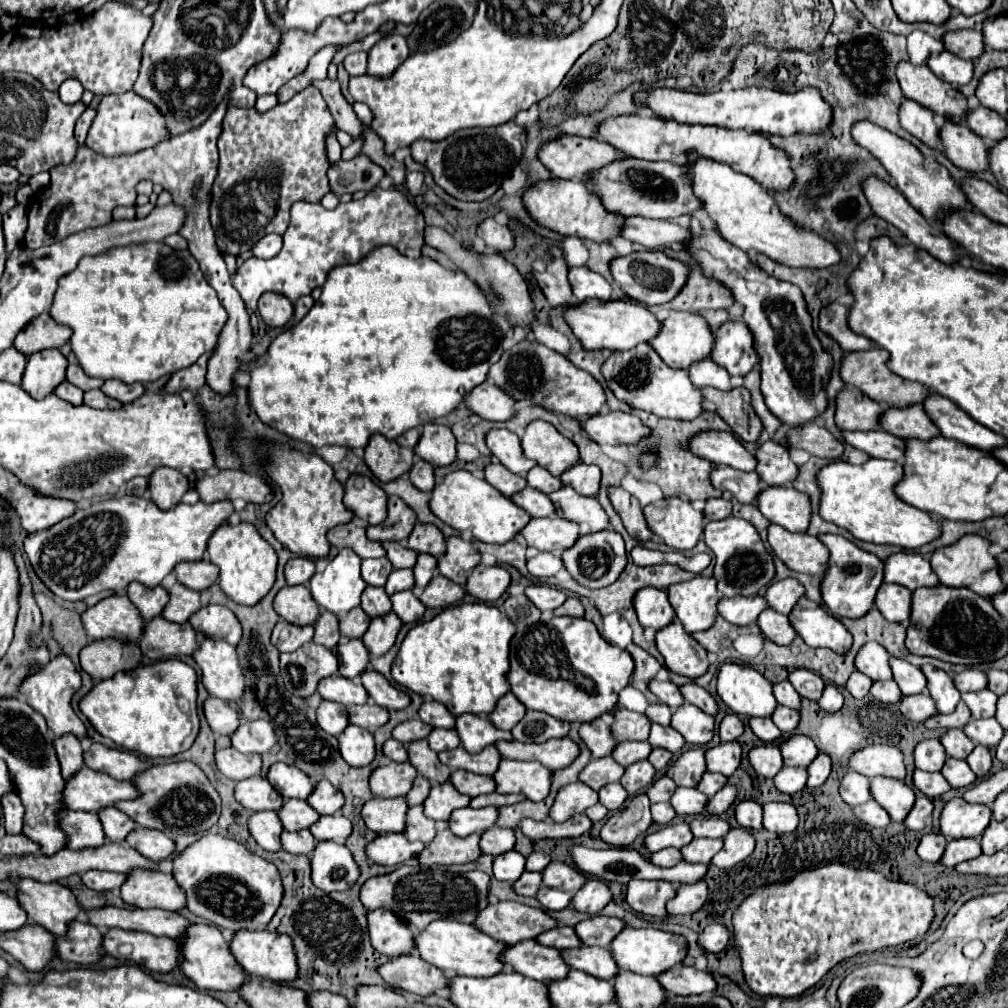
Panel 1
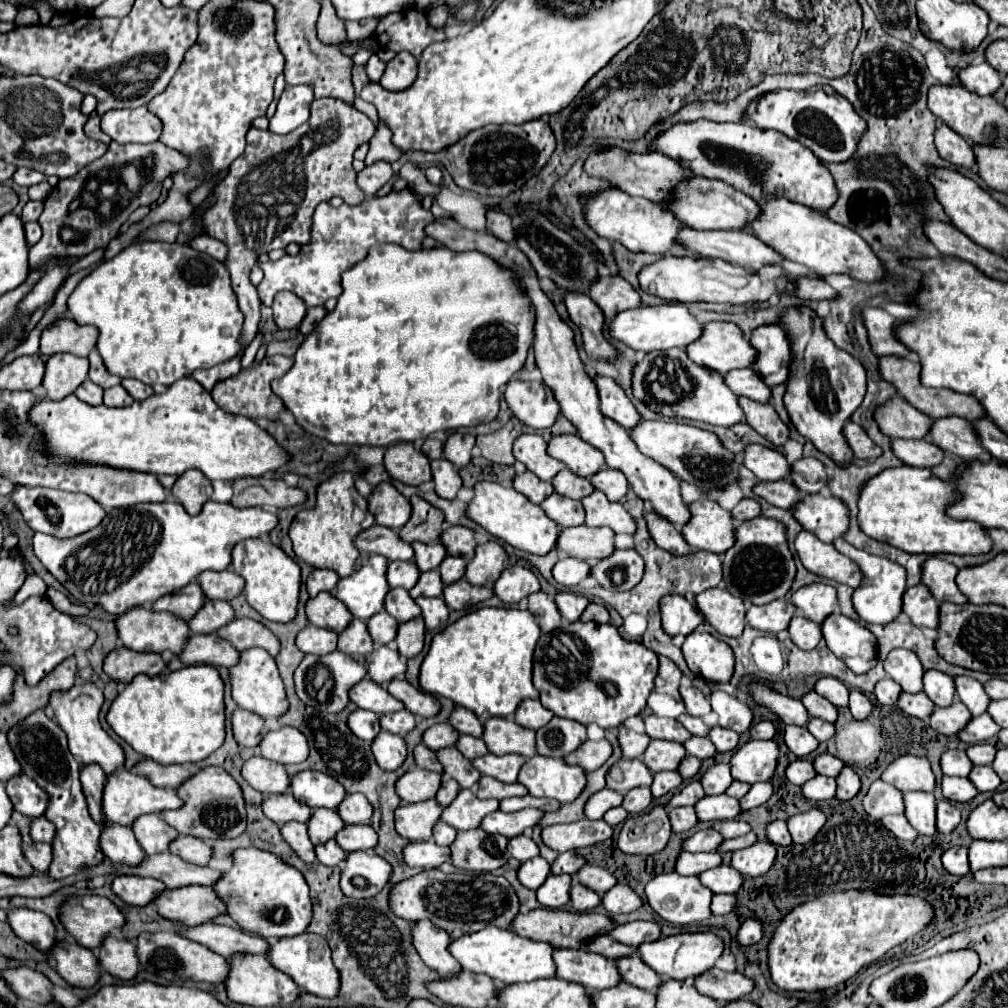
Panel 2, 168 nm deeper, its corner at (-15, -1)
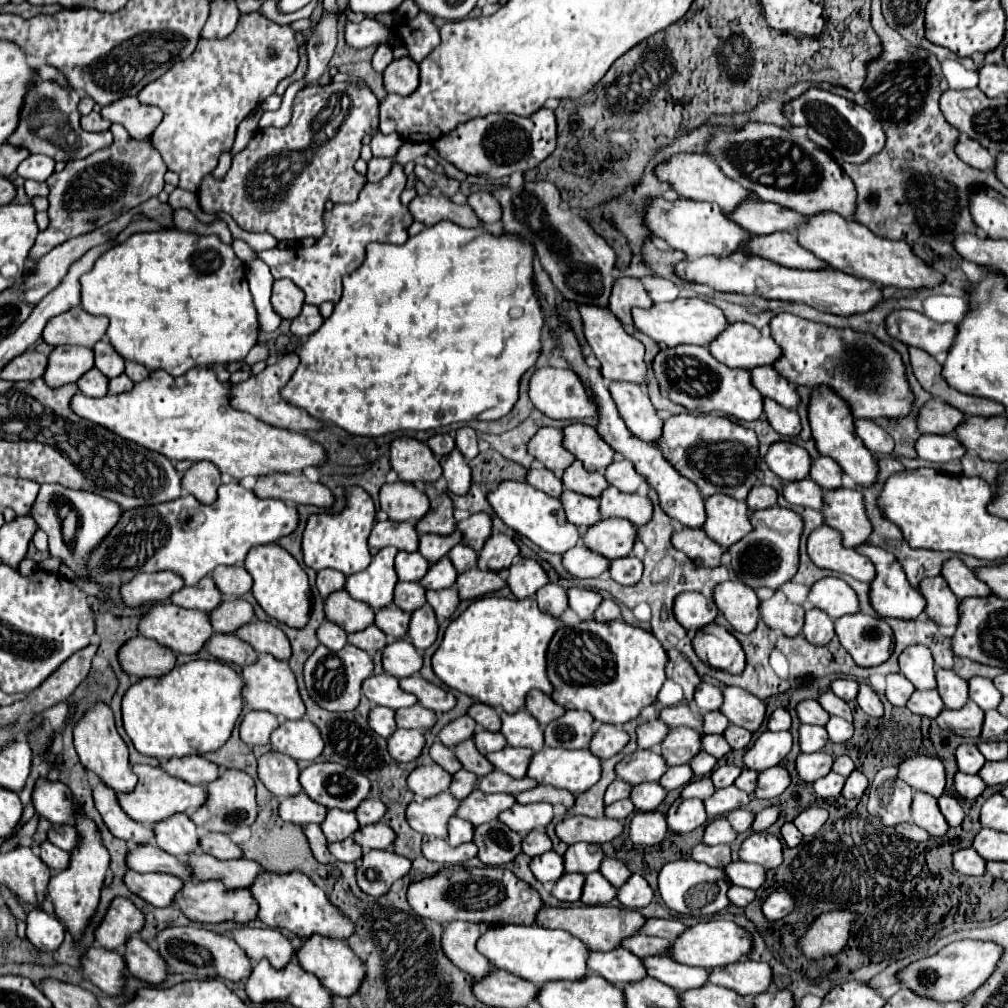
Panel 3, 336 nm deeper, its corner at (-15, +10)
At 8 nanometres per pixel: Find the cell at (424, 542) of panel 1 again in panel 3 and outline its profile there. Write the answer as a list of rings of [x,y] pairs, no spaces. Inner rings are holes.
[[[475,513],[465,521],[459,521],[457,527],[463,531],[463,543],[475,551],[481,551],[487,537],[491,535],[493,521],[487,513]]]

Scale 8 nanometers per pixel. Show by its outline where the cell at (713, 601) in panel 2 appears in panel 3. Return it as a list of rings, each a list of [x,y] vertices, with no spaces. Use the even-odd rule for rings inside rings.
[[[739,579],[725,581],[715,587],[713,599],[735,631],[739,633],[755,631],[761,613],[759,613],[759,599],[749,585],[741,583]]]

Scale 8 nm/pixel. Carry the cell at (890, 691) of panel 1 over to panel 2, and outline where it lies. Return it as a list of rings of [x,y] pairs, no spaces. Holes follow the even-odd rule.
[[[901,692],[899,700],[897,700],[897,706],[905,714],[921,718],[921,720],[927,720],[927,716],[931,716],[931,712],[933,712],[933,702],[927,698],[925,692],[915,692],[915,694]]]

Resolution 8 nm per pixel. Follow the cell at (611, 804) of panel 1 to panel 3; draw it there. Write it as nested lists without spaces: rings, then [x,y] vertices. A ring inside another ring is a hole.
[[[659,783],[635,785],[631,793],[631,801],[637,811],[655,811],[665,797],[667,797],[667,791]]]

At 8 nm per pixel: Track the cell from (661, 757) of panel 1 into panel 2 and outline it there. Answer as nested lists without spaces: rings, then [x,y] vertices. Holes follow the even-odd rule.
[[[685,756],[685,758],[681,760],[681,764],[679,764],[677,772],[681,774],[681,778],[683,778],[683,780],[689,780],[689,778],[697,776],[699,766],[701,766],[701,760],[699,760],[699,758],[695,758],[695,756]]]

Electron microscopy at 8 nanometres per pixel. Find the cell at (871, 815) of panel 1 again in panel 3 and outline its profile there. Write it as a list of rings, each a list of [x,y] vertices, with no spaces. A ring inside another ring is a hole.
[[[907,821],[907,823],[903,823],[903,825],[897,825],[897,833],[903,835],[905,839],[911,839],[911,841],[929,841],[929,839],[931,839],[923,829],[919,829],[919,827],[917,827],[915,823],[911,823],[911,821]]]

